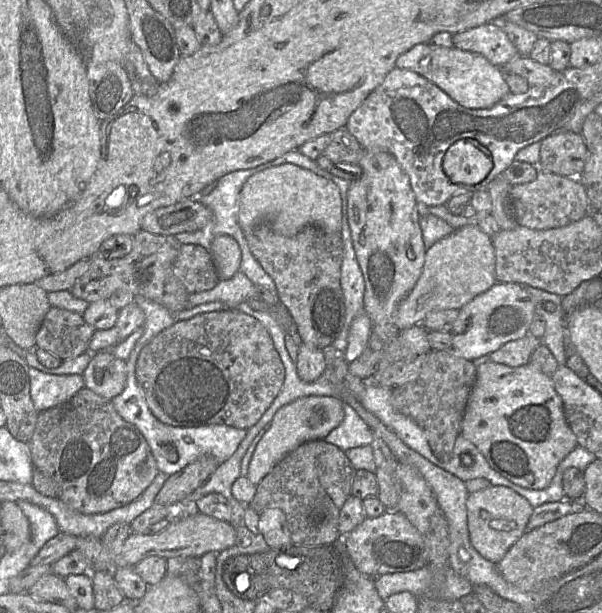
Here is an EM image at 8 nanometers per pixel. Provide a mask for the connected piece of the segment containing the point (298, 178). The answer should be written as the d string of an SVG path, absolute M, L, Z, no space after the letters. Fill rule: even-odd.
M292 163L267 168L244 183L239 196L238 224L244 233L262 224L284 236L293 236L310 225L341 233L339 188L331 180Z

